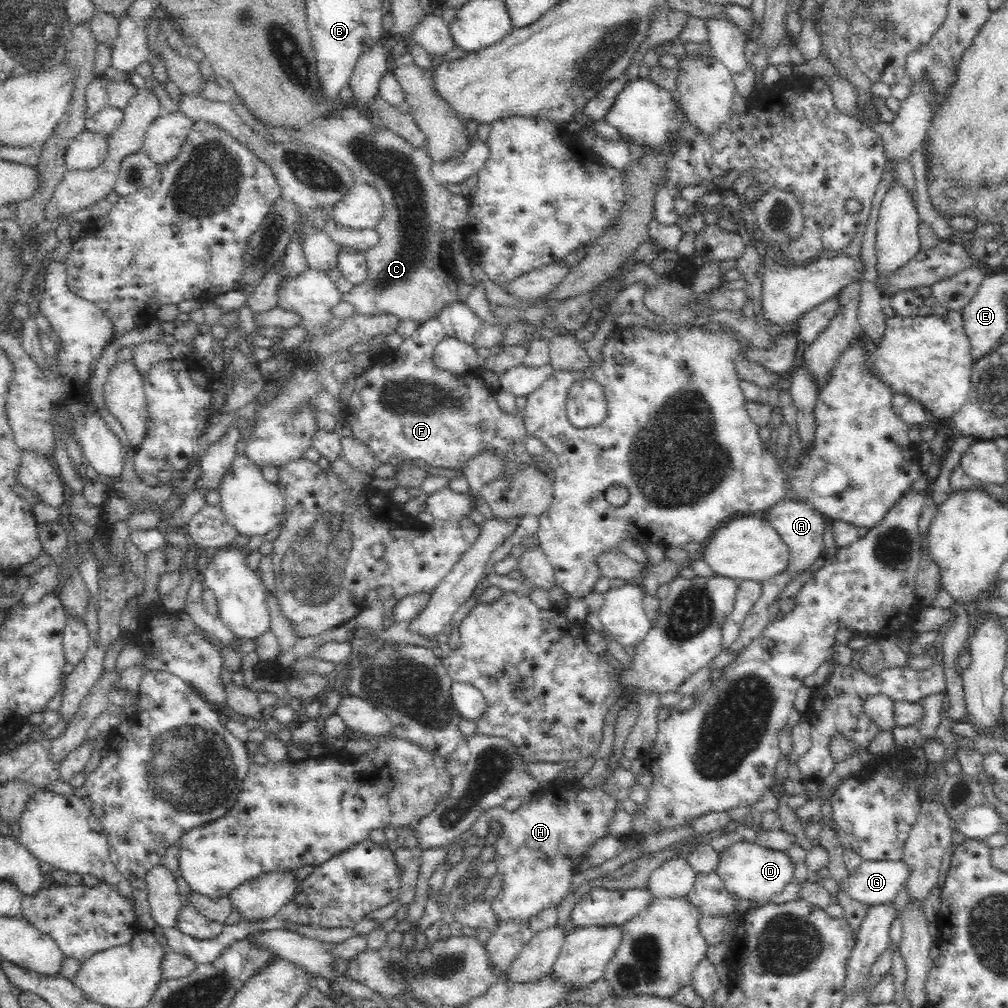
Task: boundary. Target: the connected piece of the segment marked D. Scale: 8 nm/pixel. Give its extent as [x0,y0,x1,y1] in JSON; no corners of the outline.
[716,842,796,903]

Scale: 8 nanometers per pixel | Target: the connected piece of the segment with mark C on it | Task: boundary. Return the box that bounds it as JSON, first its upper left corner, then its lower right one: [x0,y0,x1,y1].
[269,107,470,325]

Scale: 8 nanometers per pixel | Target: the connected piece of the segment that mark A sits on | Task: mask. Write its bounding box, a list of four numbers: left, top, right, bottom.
[766,500,826,575]

